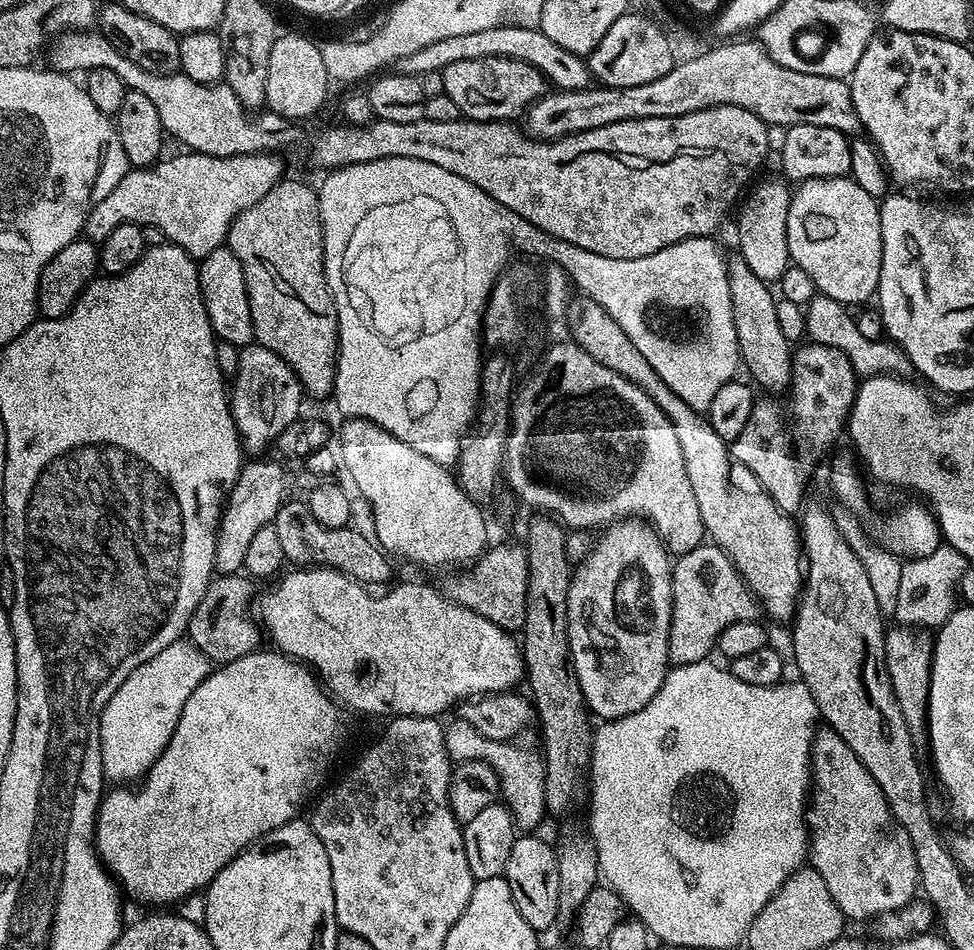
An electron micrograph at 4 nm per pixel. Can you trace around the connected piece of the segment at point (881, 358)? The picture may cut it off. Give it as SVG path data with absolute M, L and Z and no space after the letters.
M819 294L813 296L810 303L804 308L804 320L807 339L814 344L837 348L842 354L846 354L857 377L887 376L904 374L907 373L904 371L909 371L908 359L899 344L893 344L884 338L878 340L865 338L858 331L853 313L846 310L845 305L839 304L834 298Z

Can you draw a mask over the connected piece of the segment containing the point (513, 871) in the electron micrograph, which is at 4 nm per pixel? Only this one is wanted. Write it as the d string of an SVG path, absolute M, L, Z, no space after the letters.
M536 834L517 835L503 874L510 886L510 894L514 894L514 906L518 906L518 914L522 914L522 918L526 918L526 922L530 922L538 934L544 934L552 923L557 923L560 915L556 853L557 849L553 845L551 848L546 841L539 840Z

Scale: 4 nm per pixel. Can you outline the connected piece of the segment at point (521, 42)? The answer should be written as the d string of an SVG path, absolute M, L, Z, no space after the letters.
M505 22L490 30L477 30L475 34L457 34L455 38L444 38L442 42L434 42L434 46L426 46L415 54L406 54L406 58L398 61L398 68L407 76L421 77L426 72L443 72L446 66L454 62L466 62L487 56L501 56L526 62L539 70L549 85L565 92L583 90L590 84L585 57L575 56L570 50L562 50L562 46L558 46L558 42L550 42L550 38L546 38L546 34L541 32L539 27L515 22Z

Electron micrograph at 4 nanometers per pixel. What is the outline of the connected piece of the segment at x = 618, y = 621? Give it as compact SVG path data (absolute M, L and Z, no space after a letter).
M621 518L615 524L607 525L599 533L595 549L590 552L590 556L585 561L575 565L568 582L568 645L572 655L570 663L576 671L576 677L584 695L584 702L588 705L589 713L593 717L600 716L601 721L617 720L626 714L634 714L634 710L642 710L642 706L646 706L646 702L650 702L650 698L654 698L654 694L658 694L670 667L668 643L670 642L670 622L672 621L673 561L670 559L668 549L660 541L660 536L651 524L640 518L635 519Z

